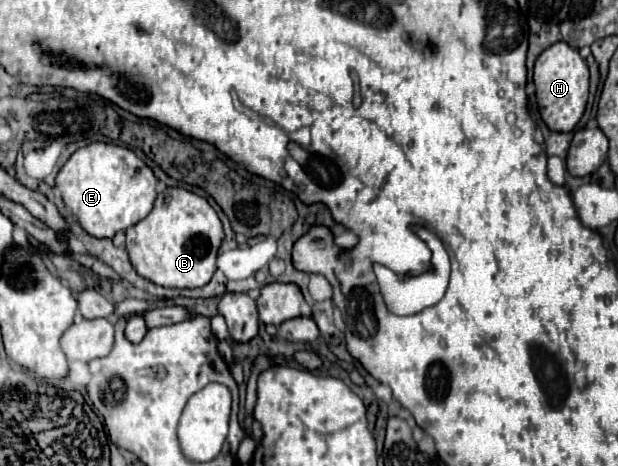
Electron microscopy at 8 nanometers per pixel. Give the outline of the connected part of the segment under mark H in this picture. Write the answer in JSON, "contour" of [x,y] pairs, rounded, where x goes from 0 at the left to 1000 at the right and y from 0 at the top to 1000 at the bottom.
{"contour":[[[900,90],[867,124],[864,137],[864,185],[871,240],[893,283],[922,283],[945,245],[951,219],[951,142],[935,107],[922,103],[916,90]]]}

